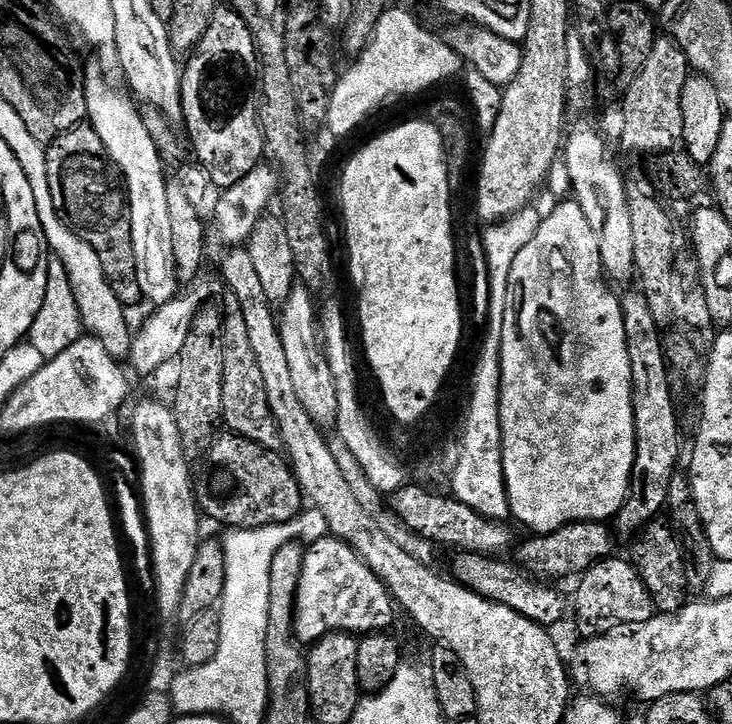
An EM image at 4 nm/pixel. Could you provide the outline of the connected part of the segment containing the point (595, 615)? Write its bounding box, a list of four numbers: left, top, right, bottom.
[574,558,654,638]

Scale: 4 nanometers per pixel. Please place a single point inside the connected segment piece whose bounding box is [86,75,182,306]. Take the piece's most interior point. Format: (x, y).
(116, 119)

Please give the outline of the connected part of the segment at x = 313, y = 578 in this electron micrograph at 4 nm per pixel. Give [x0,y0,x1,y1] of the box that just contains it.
[296,534,398,646]

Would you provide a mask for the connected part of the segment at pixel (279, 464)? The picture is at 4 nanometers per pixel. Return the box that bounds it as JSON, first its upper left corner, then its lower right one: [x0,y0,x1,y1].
[194,434,306,530]

